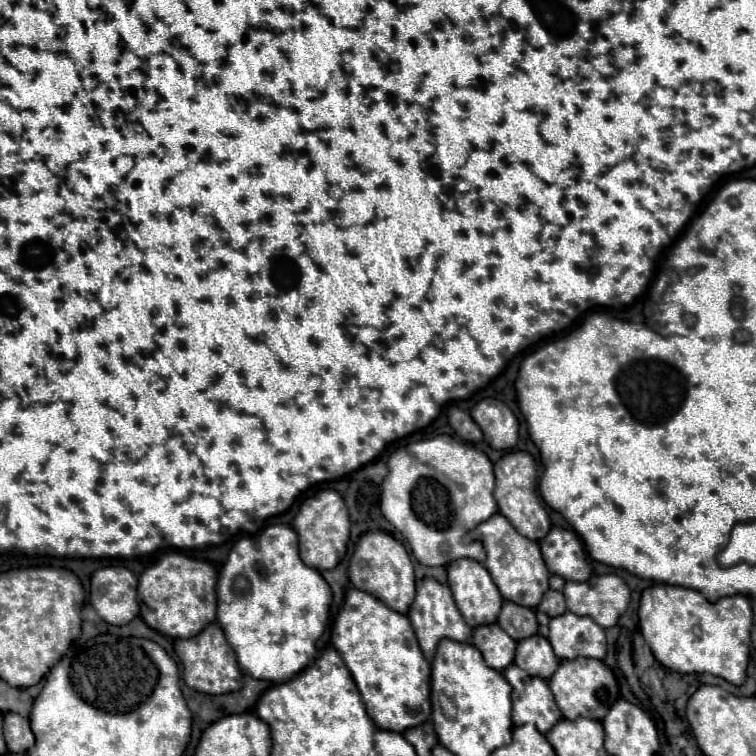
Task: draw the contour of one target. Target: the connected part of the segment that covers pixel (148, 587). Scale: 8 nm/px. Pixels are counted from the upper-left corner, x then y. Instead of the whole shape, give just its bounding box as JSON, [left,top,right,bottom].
[139,552,217,638]

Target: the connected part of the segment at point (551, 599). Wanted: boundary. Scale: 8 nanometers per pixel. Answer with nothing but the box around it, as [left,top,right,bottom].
[537,590,567,618]

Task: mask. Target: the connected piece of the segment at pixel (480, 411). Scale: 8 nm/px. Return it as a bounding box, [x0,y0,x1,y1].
[471,398,519,450]

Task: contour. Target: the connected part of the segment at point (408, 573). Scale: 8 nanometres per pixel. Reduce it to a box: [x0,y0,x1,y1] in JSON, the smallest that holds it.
[349,530,415,614]

